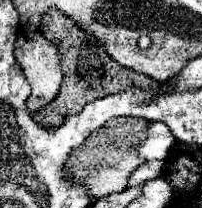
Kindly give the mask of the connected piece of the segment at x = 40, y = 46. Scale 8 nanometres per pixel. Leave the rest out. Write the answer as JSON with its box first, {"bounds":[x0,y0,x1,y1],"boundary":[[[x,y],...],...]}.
{"bounds":[16,31,62,113],"boundary":[[[40,31],[22,33],[16,41],[16,59],[32,85],[32,93],[26,101],[32,113],[48,105],[62,83],[62,57],[58,45],[42,37]]]}

